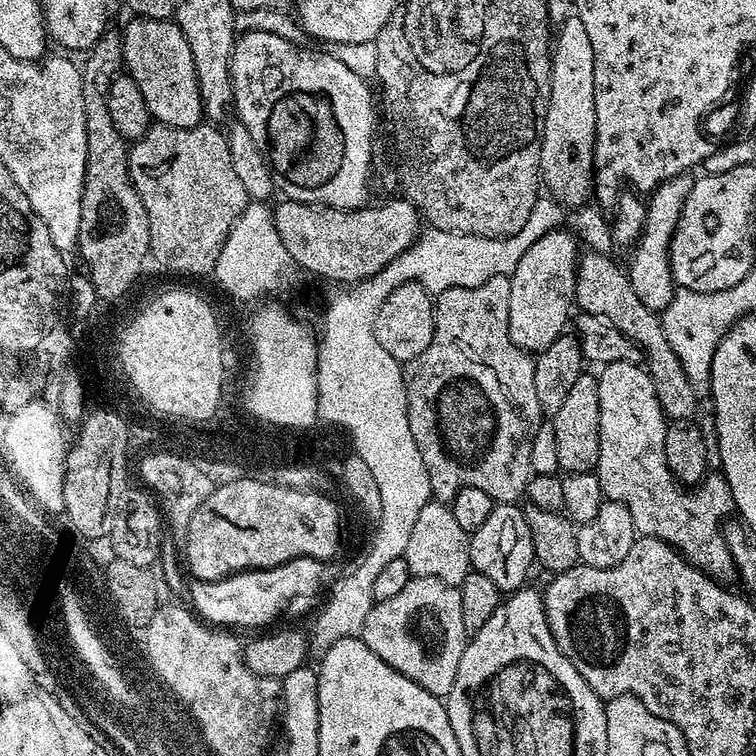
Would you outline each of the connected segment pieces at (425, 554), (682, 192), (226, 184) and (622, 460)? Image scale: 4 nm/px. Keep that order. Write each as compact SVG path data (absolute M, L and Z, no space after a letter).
M429 502L422 506L418 518L414 521L414 530L410 530L410 542L406 542L406 550L402 557L402 564L409 568L412 576L421 576L422 578L438 578L438 582L455 584L459 586L472 568L472 559L470 558L470 546L468 541L470 534L458 526L454 518L451 507L444 502Z
M684 173L660 184L649 195L642 235L632 250L634 256L630 266L628 265L629 280L638 298L642 299L642 304L657 314L670 304L676 289L672 268L669 266L669 246L676 232L684 200L689 196L693 183L693 177L689 173Z
M156 122L128 150L130 178L148 215L151 259L156 259L162 267L172 272L181 272L184 276L204 276L207 272L209 275L215 269L234 222L250 203L246 189L234 170L225 133L216 128L219 127L212 122L201 122L192 128Z
M619 360L613 364L603 365L603 367L599 369L596 381L598 382L598 414L600 415L598 418L598 426L600 427L600 445L598 446L598 462L596 463L595 473L600 479L600 485L602 486L605 497L609 500L617 500L622 506L626 506L626 510L630 510L630 518L634 518L634 526L640 536L658 538L662 542L666 542L671 548L676 549L684 559L689 560L698 570L702 570L706 575L721 582L728 582L731 576L733 578L737 575L737 569L732 562L730 550L727 549L727 544L723 540L723 530L721 528L721 525L729 519L730 514L728 514L728 511L731 513L734 508L732 495L730 494L730 486L726 482L726 478L723 474L716 474L716 476L708 474L705 475L701 483L692 487L680 484L672 477L670 470L666 466L666 450L664 449L666 430L668 429L669 421L666 419L662 406L658 402L658 394L654 390L651 375L649 375L639 363L631 360Z

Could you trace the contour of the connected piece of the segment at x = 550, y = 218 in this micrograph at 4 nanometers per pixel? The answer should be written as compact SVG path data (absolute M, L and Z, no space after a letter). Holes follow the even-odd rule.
M541 196L534 202L534 207L526 218L525 225L517 234L505 239L478 238L477 235L460 235L457 232L438 230L427 227L421 231L419 238L402 254L383 267L380 272L388 272L388 296L400 285L414 281L433 296L454 286L478 286L490 277L509 276L517 268L518 262L526 251L530 250L539 238L559 229L563 224L565 209L550 196ZM396 268L396 272L392 272ZM396 276L396 280L392 280Z

